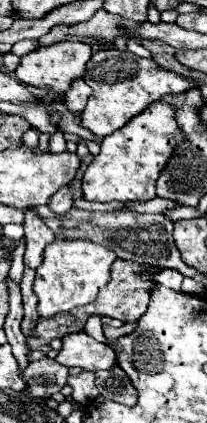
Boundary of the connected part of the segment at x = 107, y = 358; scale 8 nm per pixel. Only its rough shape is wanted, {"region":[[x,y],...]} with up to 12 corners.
{"region":[[68,333],[56,361],[88,371],[112,369],[112,347]]}

